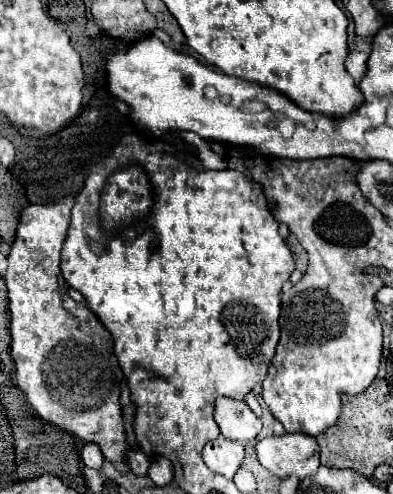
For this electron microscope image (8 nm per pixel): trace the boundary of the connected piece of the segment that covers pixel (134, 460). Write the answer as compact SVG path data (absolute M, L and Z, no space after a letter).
M132 450L132 452L128 452L128 460L130 460L130 466L132 466L132 472L134 472L134 474L138 474L138 476L148 474L150 460L148 460L140 450Z

